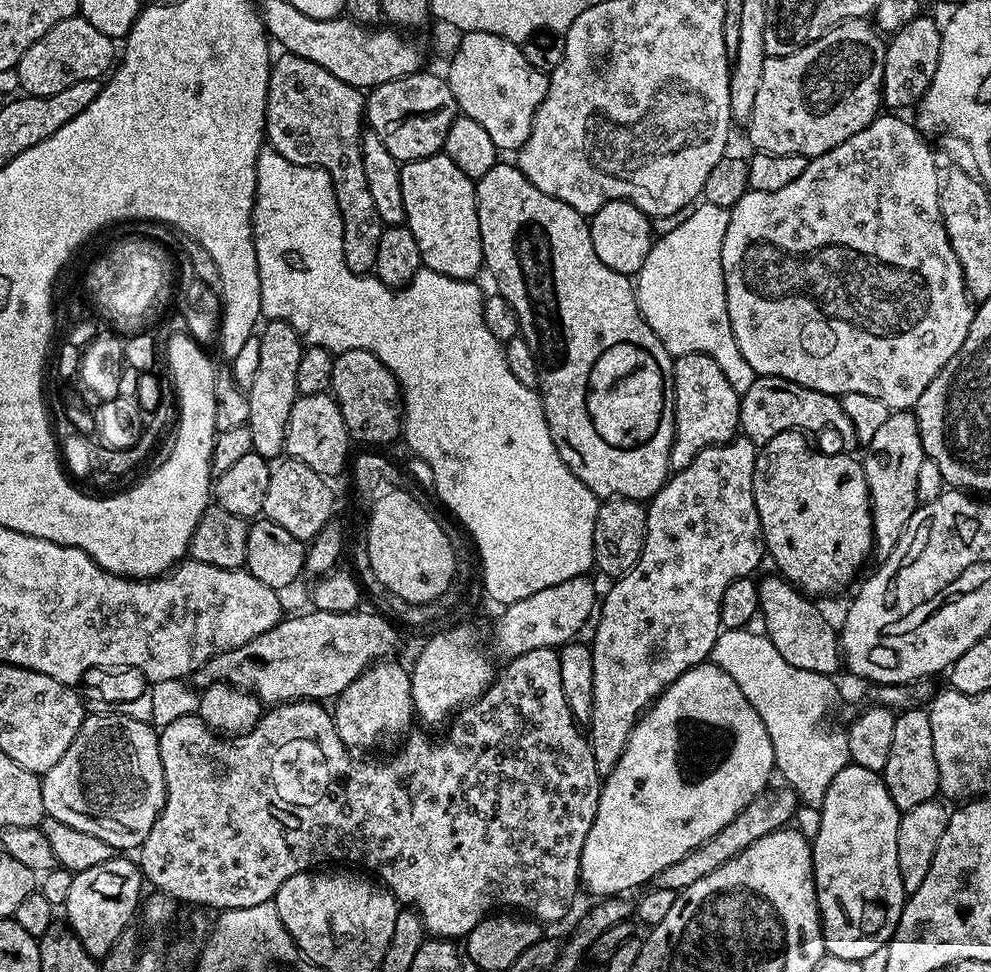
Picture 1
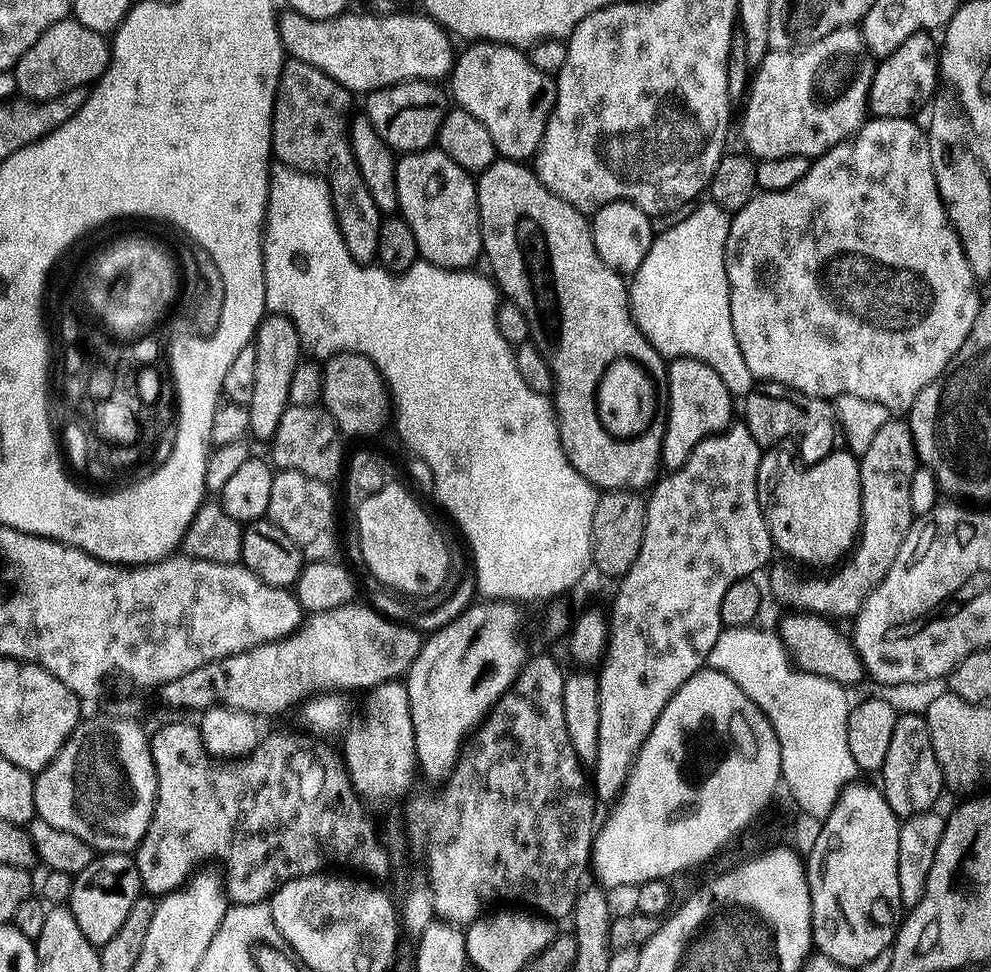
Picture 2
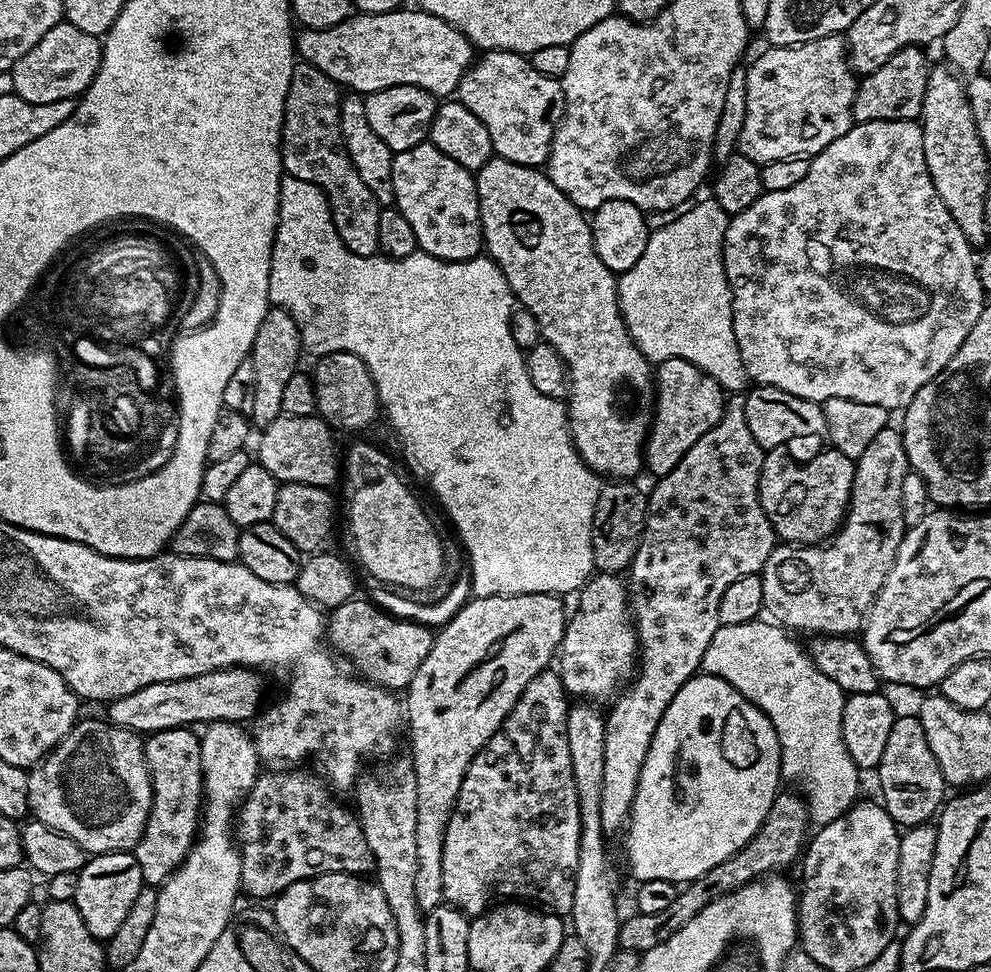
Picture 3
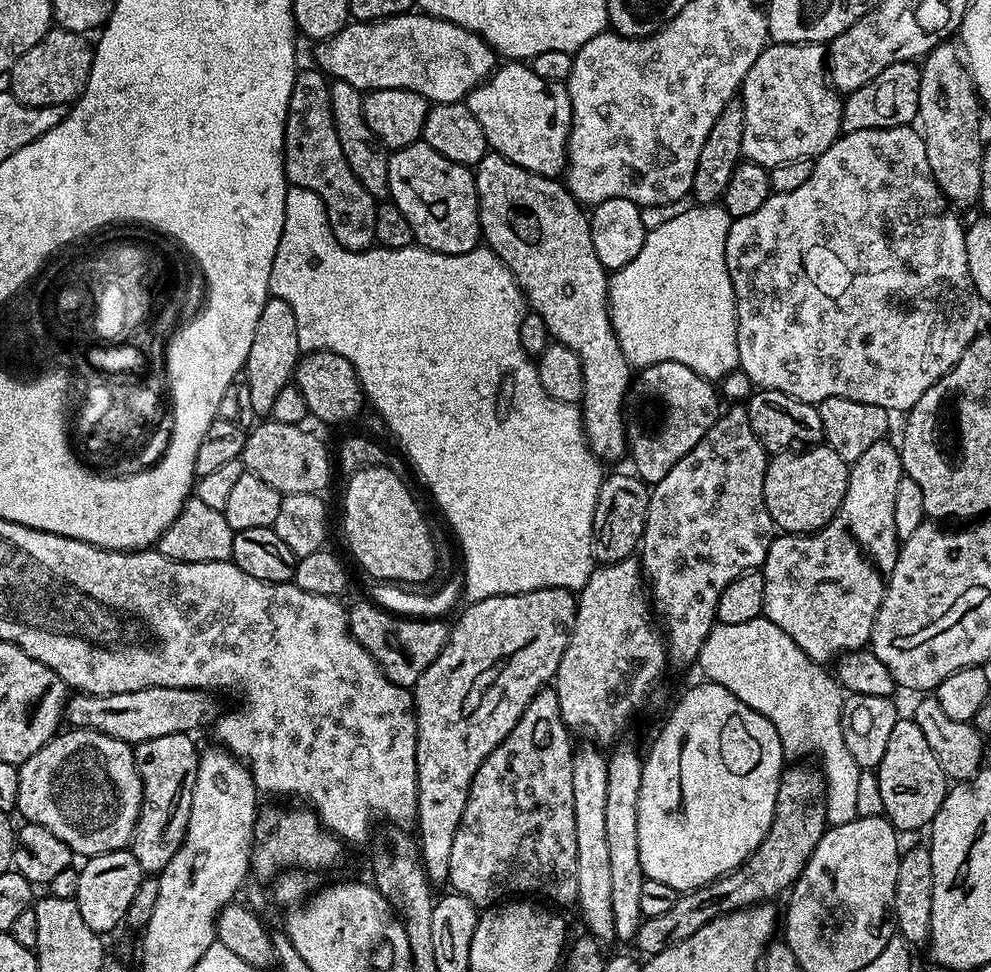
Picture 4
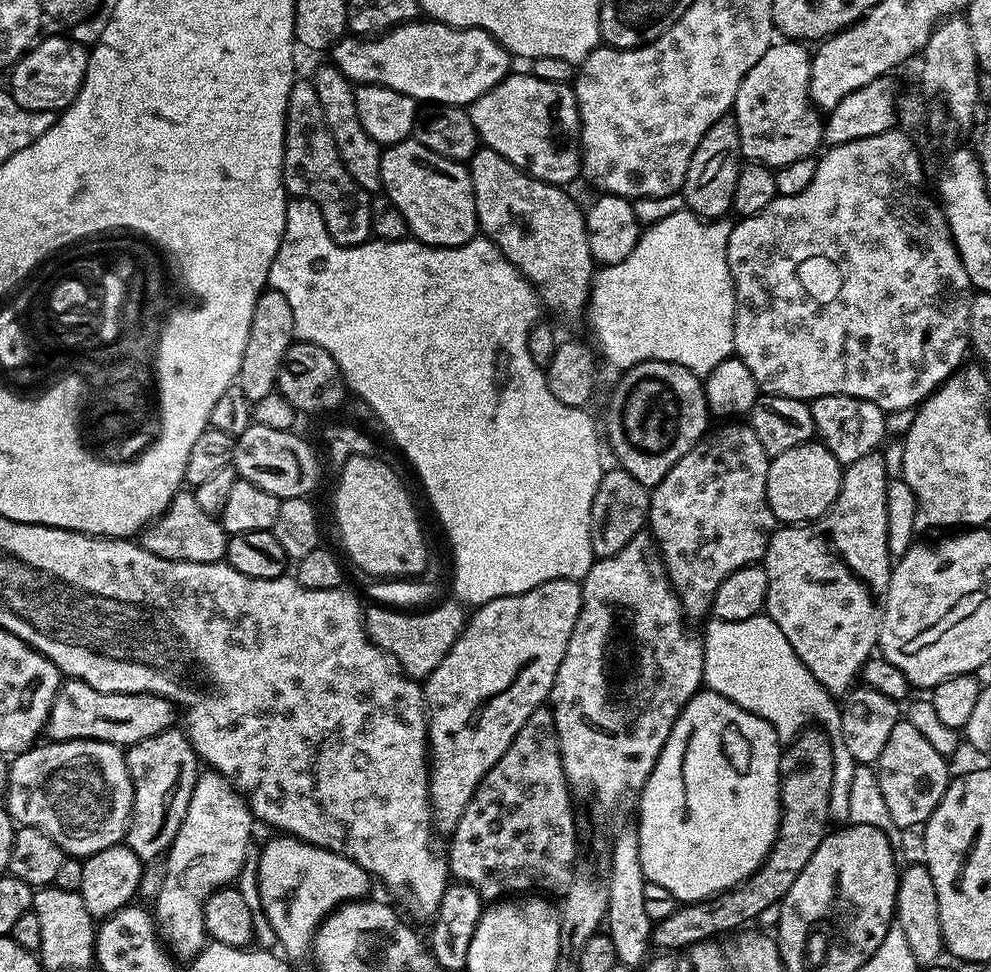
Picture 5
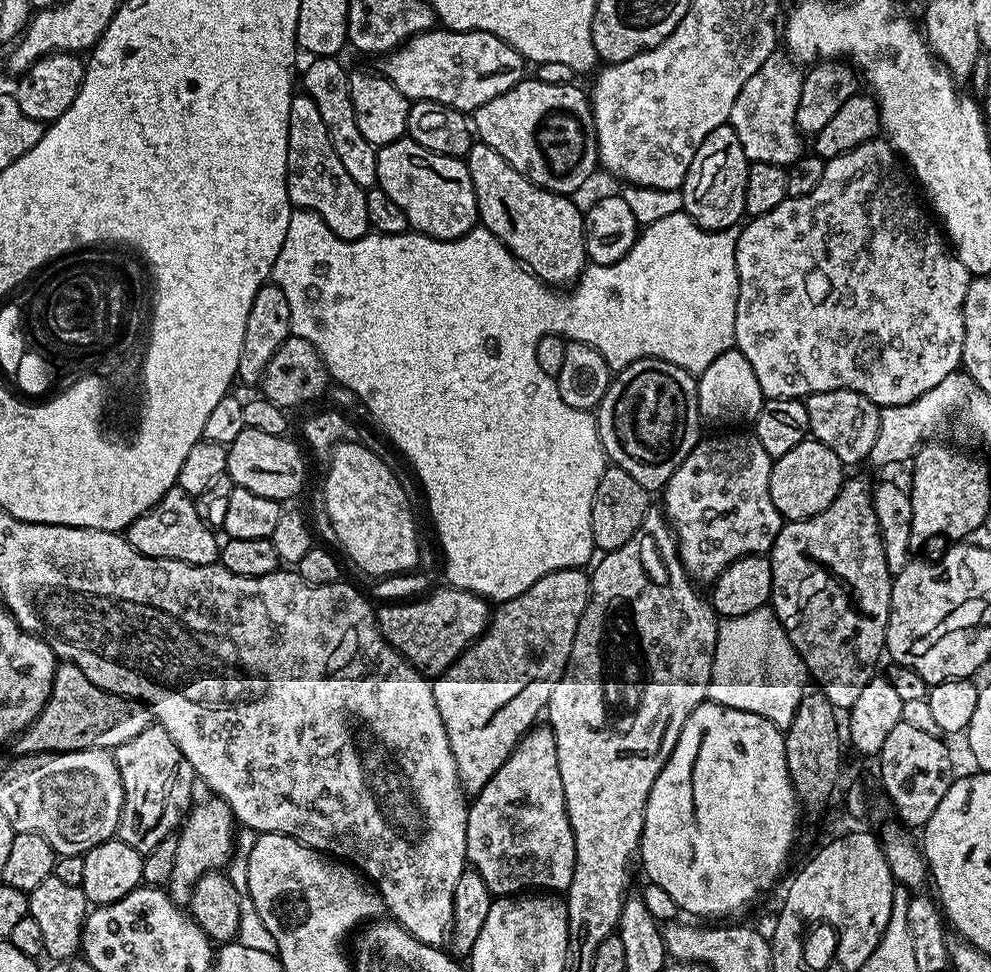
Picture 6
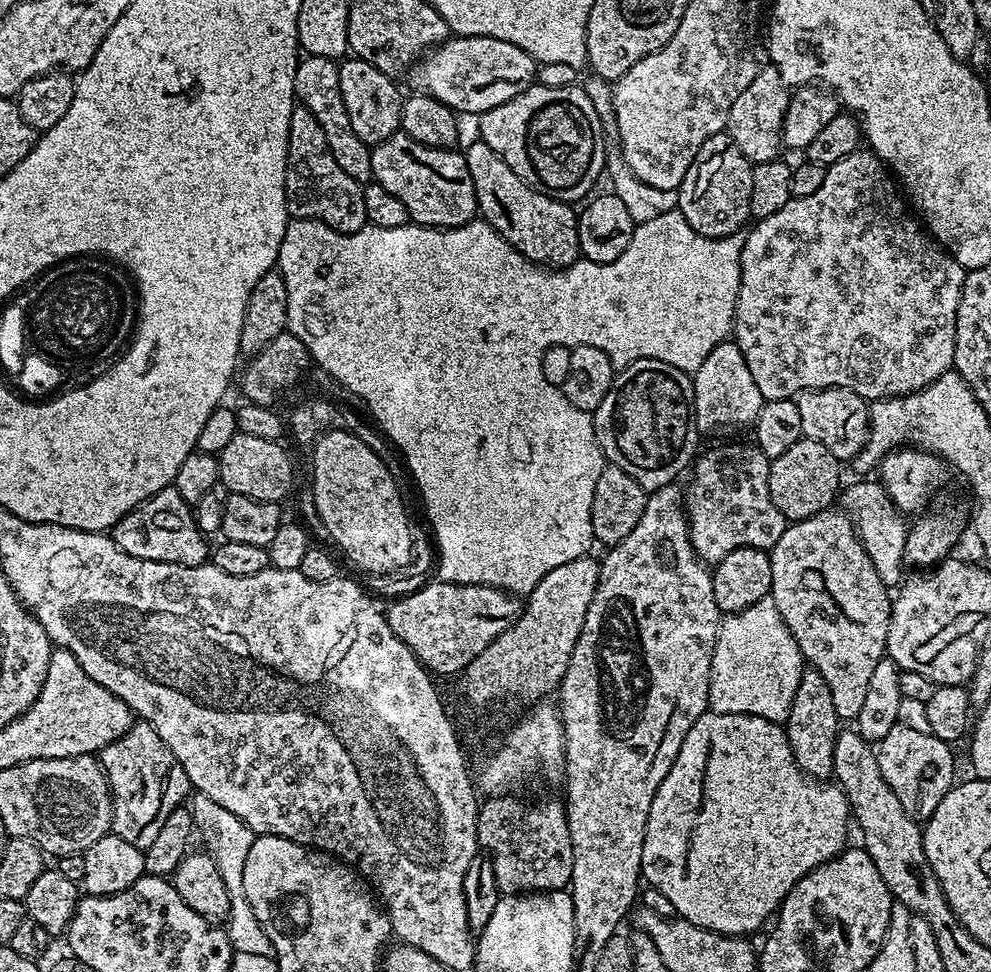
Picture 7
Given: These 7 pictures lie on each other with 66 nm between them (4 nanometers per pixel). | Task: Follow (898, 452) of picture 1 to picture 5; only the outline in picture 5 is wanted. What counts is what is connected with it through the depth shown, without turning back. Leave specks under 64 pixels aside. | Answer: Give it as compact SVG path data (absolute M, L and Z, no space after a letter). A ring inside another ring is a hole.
M879 451L847 465L840 477L840 493L818 520L795 526L780 526L768 539L762 566L768 579L764 603L766 615L786 634L794 654L818 678L833 698L853 691L865 662L877 651L880 624L884 620L884 596L890 586L894 557L888 551L888 481L890 473Z

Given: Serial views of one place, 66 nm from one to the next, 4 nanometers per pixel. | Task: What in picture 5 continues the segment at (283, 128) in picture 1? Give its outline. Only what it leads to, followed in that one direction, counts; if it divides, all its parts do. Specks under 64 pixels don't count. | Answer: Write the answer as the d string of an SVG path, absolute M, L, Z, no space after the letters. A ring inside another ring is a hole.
M293 79L286 106L284 191L289 197L314 202L322 214L322 222L326 222L330 238L334 238L334 242L343 248L367 244L372 236L372 196L362 190L362 186L350 178L350 170L342 166L342 158L338 158L338 146L334 146L334 138L322 114L322 102L318 102L318 90L314 90L311 79L300 79Z

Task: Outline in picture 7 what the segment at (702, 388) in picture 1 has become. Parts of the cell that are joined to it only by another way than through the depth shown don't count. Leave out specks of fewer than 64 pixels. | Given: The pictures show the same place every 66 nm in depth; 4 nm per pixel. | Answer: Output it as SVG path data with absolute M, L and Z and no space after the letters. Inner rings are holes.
M636 358L624 369L617 371L612 378L612 385L602 398L592 416L592 425L596 428L596 440L604 452L607 463L618 466L634 478L651 494L662 486L673 483L680 471L687 469L697 455L696 440L698 433L695 422L695 386L693 377L678 370L658 358Z

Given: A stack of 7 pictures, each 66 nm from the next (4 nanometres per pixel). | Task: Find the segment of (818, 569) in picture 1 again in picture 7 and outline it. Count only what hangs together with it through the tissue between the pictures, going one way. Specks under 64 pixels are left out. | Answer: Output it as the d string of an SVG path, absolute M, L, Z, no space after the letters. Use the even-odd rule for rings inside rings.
M801 438L798 442L794 442L794 446L790 446L790 450L786 450L786 454L782 454L776 460L771 461L770 498L774 498L774 506L778 506L778 510L782 510L785 520L795 522L810 518L814 514L833 507L832 499L835 496L837 499L842 488L840 468L842 468L841 461L836 460L834 454L830 454L830 450L826 450L826 446L822 446L822 442Z

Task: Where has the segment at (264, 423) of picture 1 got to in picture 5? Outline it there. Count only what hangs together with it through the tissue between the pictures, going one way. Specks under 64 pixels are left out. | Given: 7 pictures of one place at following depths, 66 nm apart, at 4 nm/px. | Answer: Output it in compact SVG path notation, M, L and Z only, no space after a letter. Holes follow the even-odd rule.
M268 288L261 292L254 306L254 314L250 318L250 334L246 338L246 350L242 350L238 386L242 394L250 402L266 398L266 394L276 391L276 379L280 373L282 362L286 358L286 350L294 342L294 310L290 310L290 302L278 290Z

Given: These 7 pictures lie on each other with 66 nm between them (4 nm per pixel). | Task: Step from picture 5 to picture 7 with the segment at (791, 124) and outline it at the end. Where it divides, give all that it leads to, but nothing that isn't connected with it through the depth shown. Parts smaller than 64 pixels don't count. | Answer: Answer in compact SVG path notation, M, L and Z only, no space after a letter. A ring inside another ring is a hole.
M766 66L760 71L758 78L754 78L754 82L750 82L750 86L746 86L746 90L738 94L738 98L734 98L734 106L730 106L726 131L730 138L734 138L738 150L742 150L742 154L746 154L746 158L753 164L770 162L781 155L780 132L784 128L789 95L789 85L782 82L778 70Z

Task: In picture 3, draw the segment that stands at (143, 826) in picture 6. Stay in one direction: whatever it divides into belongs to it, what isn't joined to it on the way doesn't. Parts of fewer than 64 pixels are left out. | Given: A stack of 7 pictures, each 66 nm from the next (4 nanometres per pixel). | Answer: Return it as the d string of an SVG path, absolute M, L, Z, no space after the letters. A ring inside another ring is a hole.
M191 727L151 733L144 740L144 761L152 783L152 809L134 849L145 885L159 886L176 871L198 839L204 803L200 736Z

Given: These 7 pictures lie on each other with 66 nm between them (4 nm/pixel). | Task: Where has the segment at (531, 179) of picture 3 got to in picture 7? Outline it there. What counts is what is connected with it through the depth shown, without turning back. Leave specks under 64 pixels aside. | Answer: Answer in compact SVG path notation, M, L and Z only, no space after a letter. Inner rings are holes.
M479 138L469 148L463 149L466 166L476 191L476 207L485 224L488 224L514 250L518 250L528 260L545 266L567 266L581 259L577 213L571 203L555 200L554 197L529 186L486 142Z

